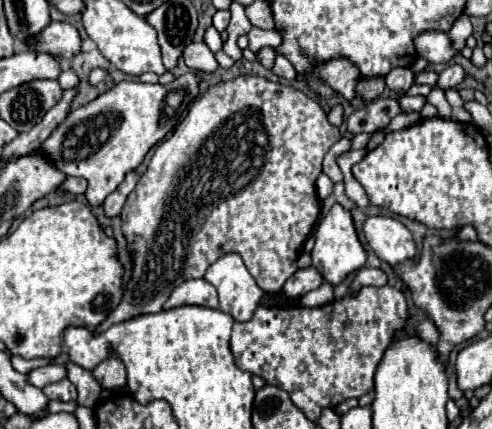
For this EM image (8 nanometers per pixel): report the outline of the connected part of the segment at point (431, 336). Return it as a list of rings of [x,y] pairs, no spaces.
[[[422,320],[420,326],[416,328],[416,332],[420,332],[420,336],[426,340],[426,342],[432,342],[436,344],[438,342],[438,326],[432,322],[432,320]]]

